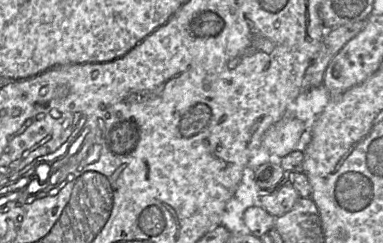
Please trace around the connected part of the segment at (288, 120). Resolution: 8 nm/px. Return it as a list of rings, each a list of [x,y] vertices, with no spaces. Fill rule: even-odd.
[[[285,115],[263,135],[262,147],[272,156],[284,157],[296,149],[304,124],[293,115]]]

